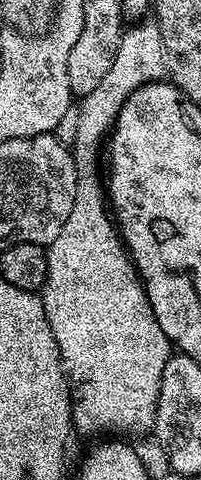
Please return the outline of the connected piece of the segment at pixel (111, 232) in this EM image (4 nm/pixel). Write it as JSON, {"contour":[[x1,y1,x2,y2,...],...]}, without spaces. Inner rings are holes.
{"contour":[[149,22,127,26,123,30,120,49,116,49,108,74,101,79,100,85,96,85,96,89,92,89,92,93,81,96,79,107,77,104,78,120,74,123,72,142,74,164,78,170,76,201,72,201,72,213,68,213,68,221,64,221,60,237,46,247,48,275,40,294,48,325,52,325,52,337,56,337,56,345,60,349,62,368,70,384,70,414,75,432,123,431,126,435,153,432,161,377,164,365,172,356,171,341,164,329,160,329,156,313,152,313,142,278,134,268,112,218,103,176,102,179,98,176,98,150,101,147,103,150,124,101,128,101,128,97,132,97,132,93,145,83,157,83,167,78,160,29,157,22]]}

